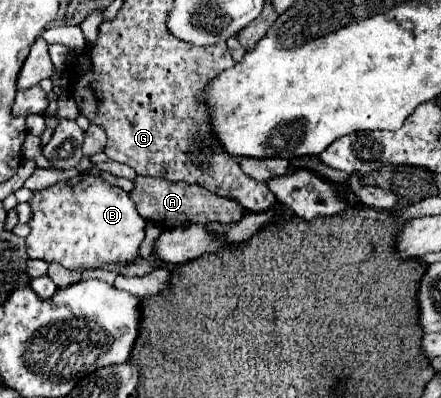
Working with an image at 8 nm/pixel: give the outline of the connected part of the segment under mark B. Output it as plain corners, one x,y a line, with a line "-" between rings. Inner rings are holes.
77,174
65,182
57,182
51,188
35,192
29,204
33,210
33,218
29,222
31,234
25,240
27,240
27,254
31,258
39,258
45,262
59,262
69,270
79,270
79,268
95,270
95,268
105,268
109,264
127,266
135,262
135,258
139,256
139,246
145,238
147,224
139,216
135,204
131,202
131,196
125,194
119,186
113,186
99,176

